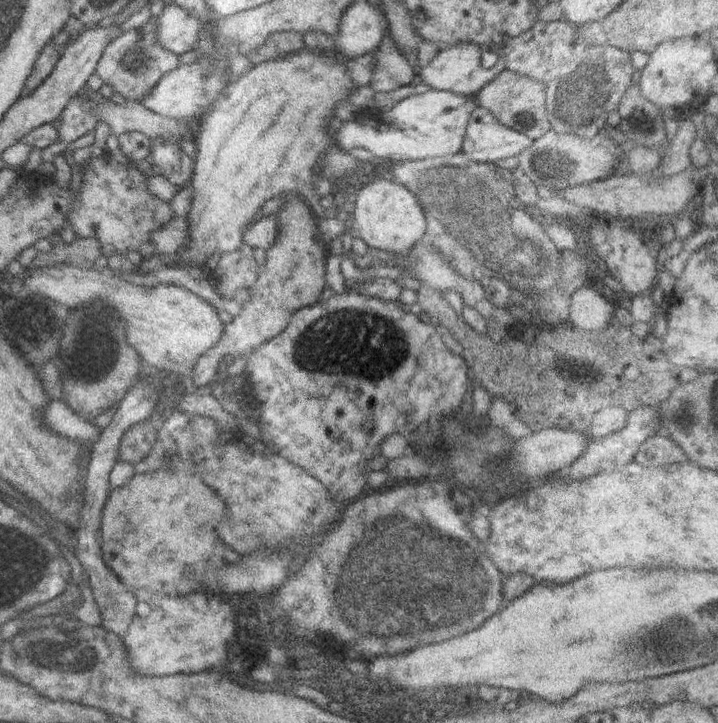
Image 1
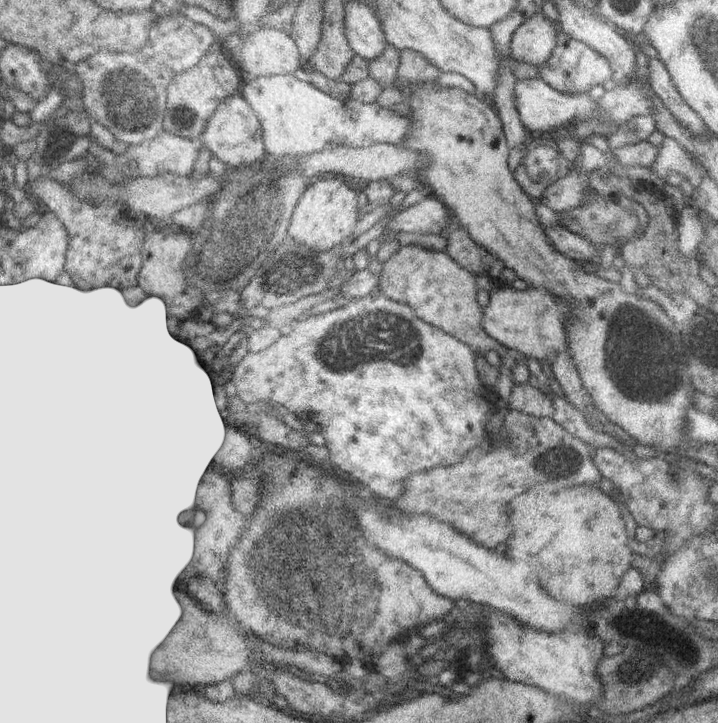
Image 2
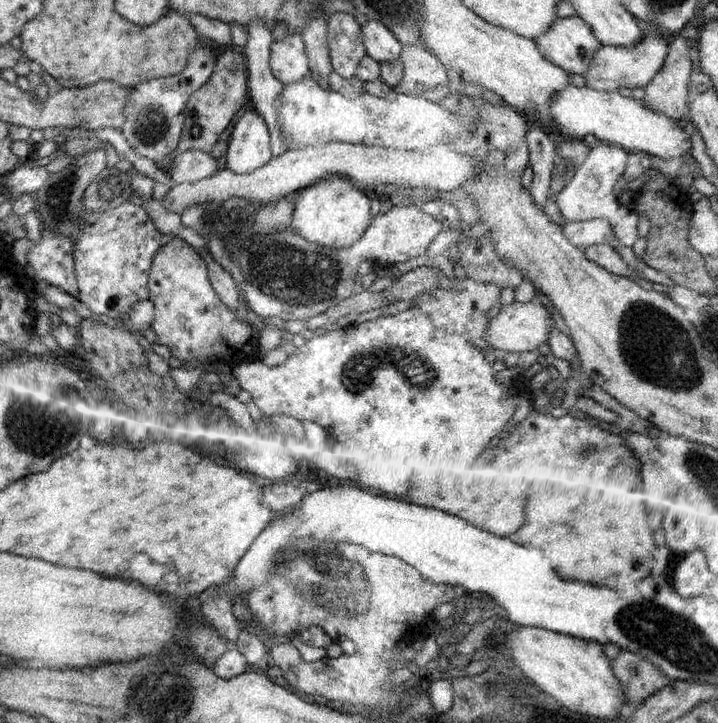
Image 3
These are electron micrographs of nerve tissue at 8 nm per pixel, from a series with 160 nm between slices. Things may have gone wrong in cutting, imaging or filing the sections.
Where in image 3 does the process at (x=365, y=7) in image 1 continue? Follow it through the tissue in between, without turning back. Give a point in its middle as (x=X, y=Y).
(x=380, y=44)

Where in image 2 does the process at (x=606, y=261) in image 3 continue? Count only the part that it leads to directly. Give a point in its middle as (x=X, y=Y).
(x=562, y=241)

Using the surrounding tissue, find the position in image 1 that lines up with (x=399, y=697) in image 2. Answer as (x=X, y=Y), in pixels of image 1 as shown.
(x=312, y=703)

